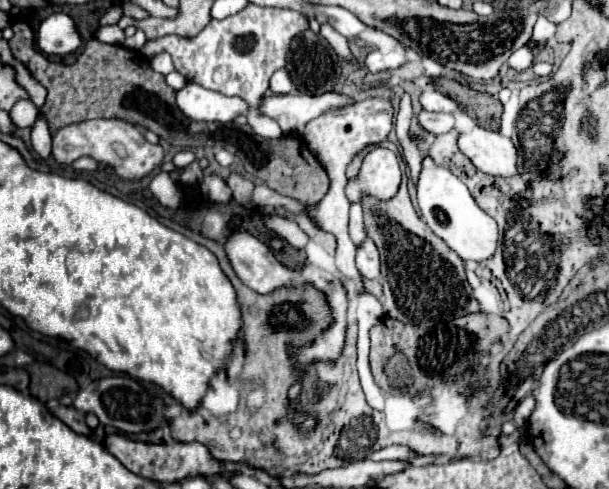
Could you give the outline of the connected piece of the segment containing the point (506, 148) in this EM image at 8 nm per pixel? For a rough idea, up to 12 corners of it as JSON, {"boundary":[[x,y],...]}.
{"boundary":[[476,126],[458,146],[484,174],[518,174],[518,150]]}

